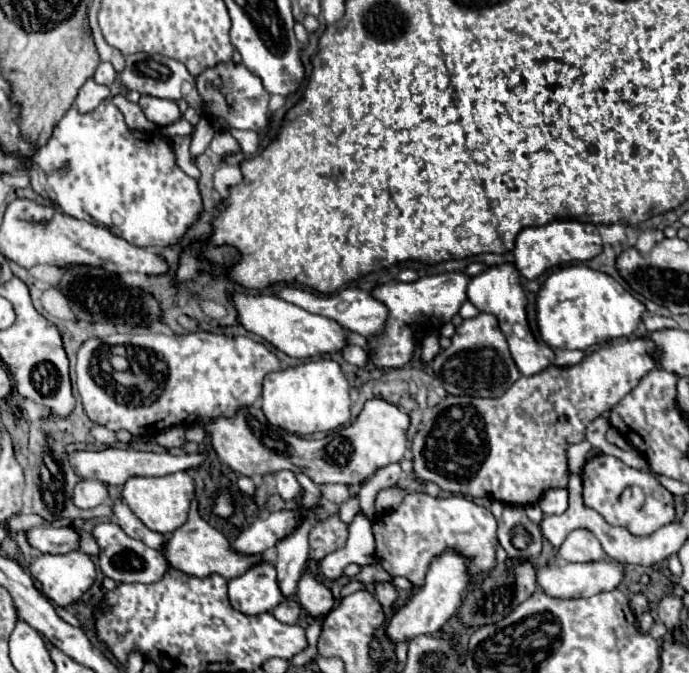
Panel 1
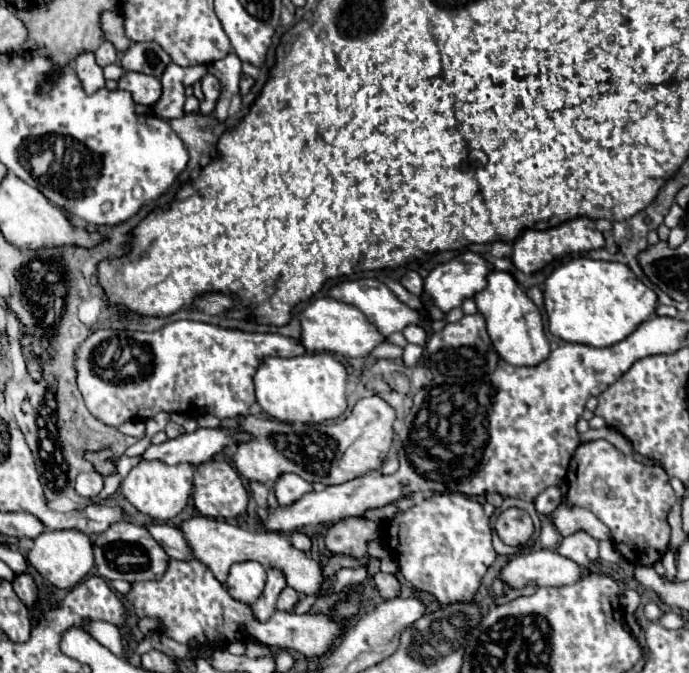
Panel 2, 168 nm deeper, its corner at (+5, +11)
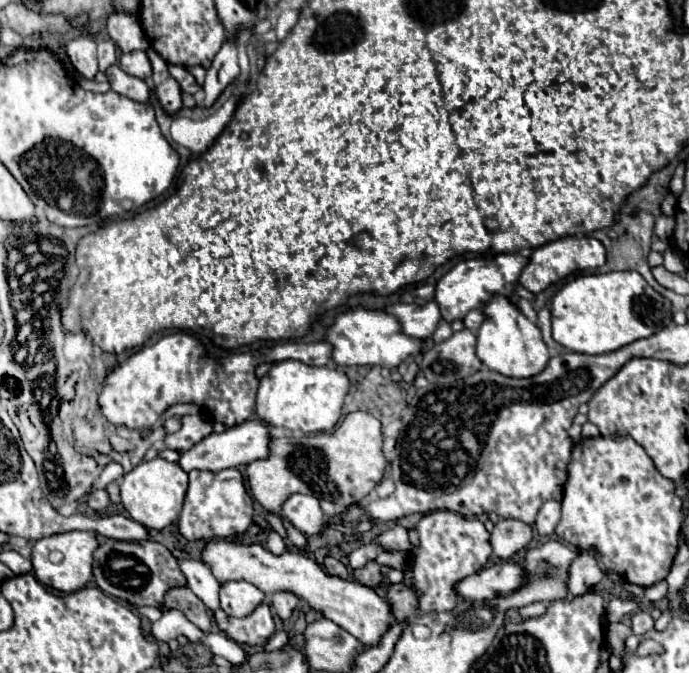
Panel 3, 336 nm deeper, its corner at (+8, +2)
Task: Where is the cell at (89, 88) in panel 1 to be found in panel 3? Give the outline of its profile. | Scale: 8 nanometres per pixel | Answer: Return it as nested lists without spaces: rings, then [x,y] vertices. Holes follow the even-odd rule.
[[[79,35],[71,39],[67,45],[67,57],[73,63],[73,67],[87,79],[93,79],[97,75],[97,43],[91,35]]]

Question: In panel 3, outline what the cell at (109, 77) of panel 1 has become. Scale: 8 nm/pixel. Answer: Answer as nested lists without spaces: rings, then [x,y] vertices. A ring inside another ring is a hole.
[[[111,39],[99,41],[99,71],[105,71],[109,65],[117,63],[117,49]]]

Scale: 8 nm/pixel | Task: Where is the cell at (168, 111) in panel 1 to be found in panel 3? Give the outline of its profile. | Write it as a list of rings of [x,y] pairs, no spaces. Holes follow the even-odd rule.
[[[111,65],[111,69],[107,69],[105,75],[107,75],[107,81],[115,93],[129,97],[133,101],[139,101],[139,103],[149,101],[149,87],[143,79],[131,77],[119,65]]]

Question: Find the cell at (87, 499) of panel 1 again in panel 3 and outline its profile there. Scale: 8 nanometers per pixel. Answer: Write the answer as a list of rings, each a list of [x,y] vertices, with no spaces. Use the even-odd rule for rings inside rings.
[[[95,491],[95,493],[91,495],[91,499],[89,499],[87,505],[89,505],[93,511],[97,511],[97,513],[107,511],[107,507],[111,505],[111,501],[109,501],[109,493],[107,493],[107,491]]]

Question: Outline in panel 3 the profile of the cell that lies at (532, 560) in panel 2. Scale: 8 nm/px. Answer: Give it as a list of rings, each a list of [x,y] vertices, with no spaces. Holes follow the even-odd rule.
[[[495,563],[493,567],[485,567],[471,577],[455,583],[455,593],[463,599],[493,599],[499,595],[509,595],[523,587],[525,573],[517,563]]]

